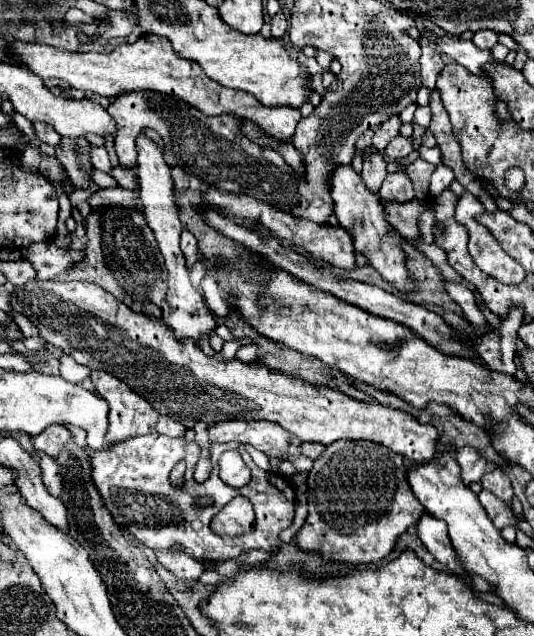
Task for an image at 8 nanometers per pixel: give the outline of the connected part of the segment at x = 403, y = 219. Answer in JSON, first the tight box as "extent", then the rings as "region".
{"extent":[380,198,426,240],"region":[[[380,198],[380,204],[384,206],[386,222],[390,222],[408,240],[420,240],[418,216],[426,210],[426,202],[412,200],[408,204],[392,204],[392,202],[384,202]]]}

